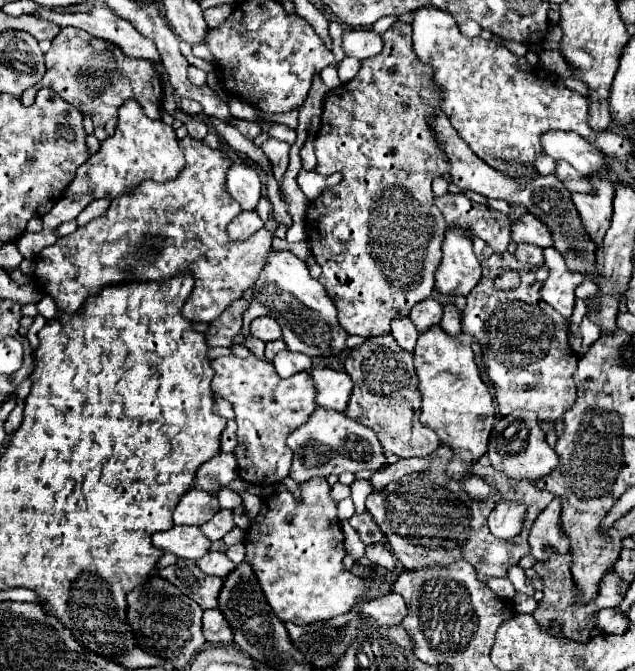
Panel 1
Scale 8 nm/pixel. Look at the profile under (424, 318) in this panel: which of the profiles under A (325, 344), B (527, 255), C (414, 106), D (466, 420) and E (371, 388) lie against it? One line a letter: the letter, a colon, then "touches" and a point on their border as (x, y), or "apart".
A: apart
B: apart
C: touches (418, 302)
D: touches (429, 328)
E: apart

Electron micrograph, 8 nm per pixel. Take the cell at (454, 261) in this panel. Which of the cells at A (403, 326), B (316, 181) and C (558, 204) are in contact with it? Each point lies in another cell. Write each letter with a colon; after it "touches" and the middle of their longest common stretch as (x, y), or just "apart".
A: apart
B: apart
C: apart

